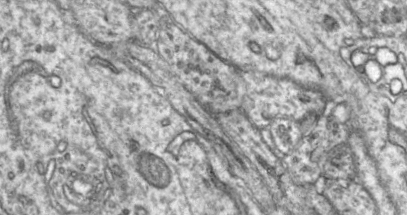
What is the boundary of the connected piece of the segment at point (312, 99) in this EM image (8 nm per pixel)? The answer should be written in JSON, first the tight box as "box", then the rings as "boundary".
{"box":[240,71,326,130],"boundary":[[[240,71],[245,82],[245,96],[240,110],[259,130],[269,127],[276,118],[300,122],[307,115],[320,115],[326,106],[323,94],[315,89],[305,88],[287,78],[278,78],[252,71]]]}

